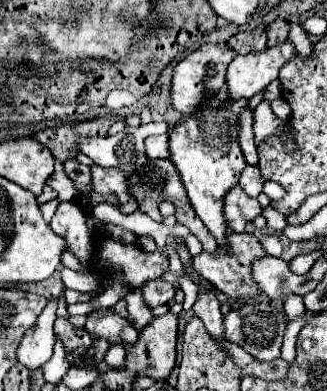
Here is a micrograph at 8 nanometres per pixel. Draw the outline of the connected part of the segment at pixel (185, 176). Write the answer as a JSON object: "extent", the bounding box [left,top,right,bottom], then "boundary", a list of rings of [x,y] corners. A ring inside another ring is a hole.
{"extent":[169,98,247,254],"boundary":[[[211,98],[207,104],[201,104],[201,108],[187,120],[179,122],[169,132],[169,150],[171,150],[171,162],[175,164],[181,182],[187,190],[187,196],[197,212],[197,216],[203,220],[203,224],[209,228],[213,238],[217,240],[219,248],[231,254],[229,242],[227,242],[227,220],[223,214],[223,200],[227,192],[239,182],[239,176],[243,168],[247,166],[243,152],[239,148],[237,140],[237,118],[239,112],[247,100],[239,100],[237,104],[229,104],[229,98],[221,102],[219,98]]]}

